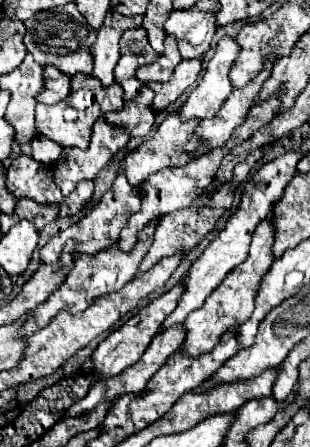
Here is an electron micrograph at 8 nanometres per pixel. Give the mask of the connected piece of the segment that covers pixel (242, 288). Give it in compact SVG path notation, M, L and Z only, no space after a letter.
M264 219L252 235L252 247L250 247L248 259L228 273L228 277L224 279L224 285L220 285L220 289L216 289L216 293L212 293L212 297L208 297L208 301L204 301L204 309L198 309L196 313L192 313L192 317L188 317L188 321L184 321L186 339L180 347L182 353L186 353L188 357L198 357L202 353L208 353L220 343L222 335L228 329L240 327L242 323L248 321L248 317L252 315L252 297L256 295L260 277L264 277L264 273L268 273L268 269L274 261L272 243L274 243L274 229L270 225L270 219Z

